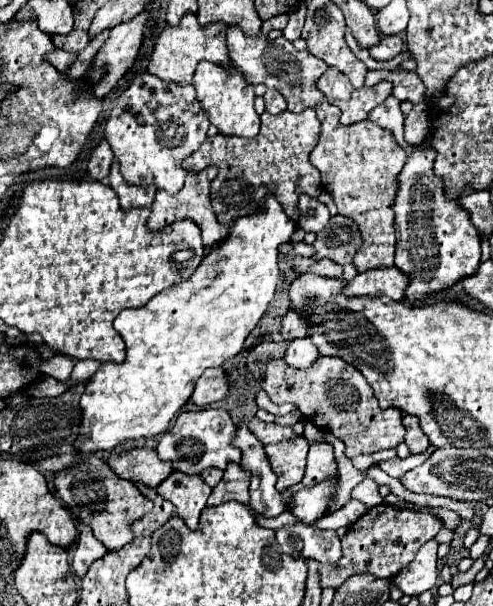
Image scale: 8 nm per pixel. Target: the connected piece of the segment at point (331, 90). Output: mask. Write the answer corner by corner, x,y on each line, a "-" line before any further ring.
328,69
318,79
318,89
326,95
328,103
342,109
342,117
340,117
342,125
352,125
368,119
368,113
376,105
384,103
388,95
392,95
392,83
388,81
382,81
366,89
354,89
350,87
350,81
346,79
346,75
334,69

